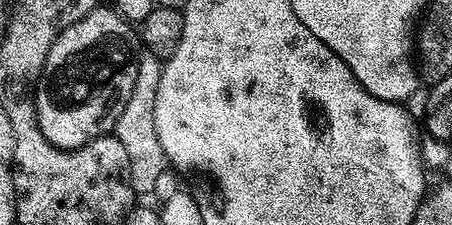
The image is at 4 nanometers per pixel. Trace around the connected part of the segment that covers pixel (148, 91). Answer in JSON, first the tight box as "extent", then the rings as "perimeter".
{"extent":[113,51,168,197],"perimeter":[[[148,51],[142,52],[138,56],[134,90],[131,91],[131,98],[128,99],[122,114],[119,115],[113,132],[114,136],[117,136],[123,147],[126,148],[129,163],[129,185],[134,194],[139,197],[141,195],[147,197],[153,193],[158,176],[168,166],[165,152],[156,132],[154,115],[155,98],[158,94],[163,69],[162,60]]]}

